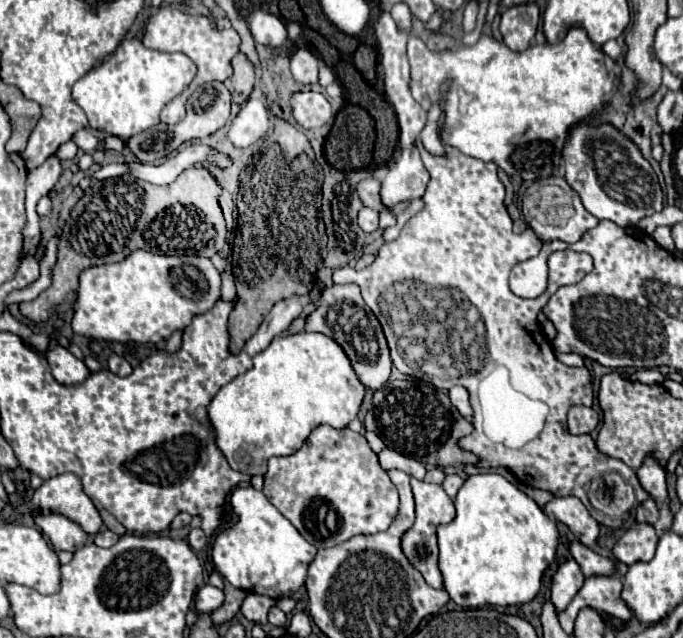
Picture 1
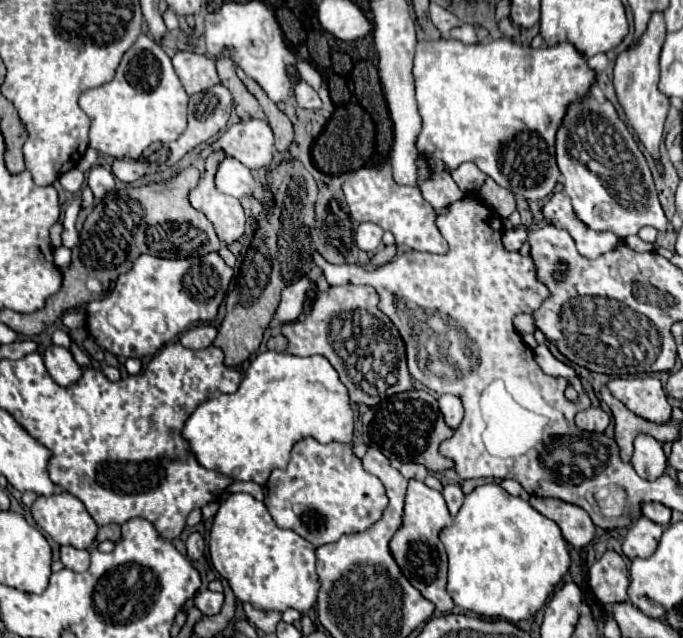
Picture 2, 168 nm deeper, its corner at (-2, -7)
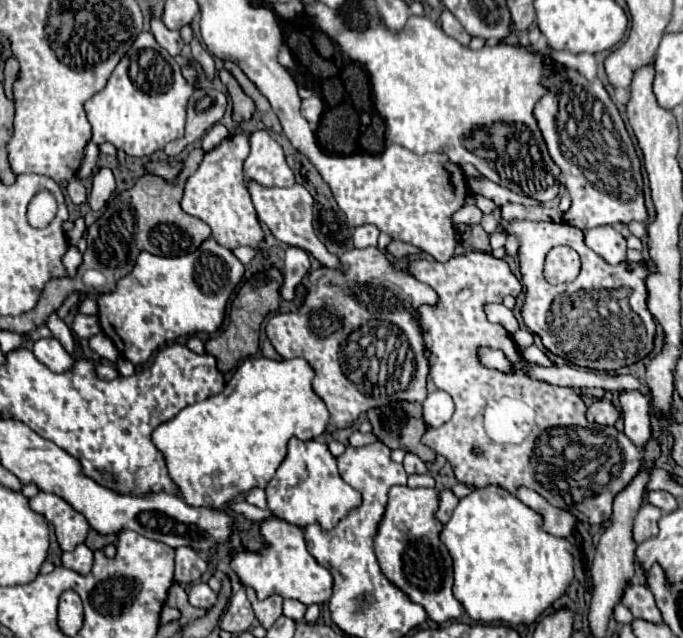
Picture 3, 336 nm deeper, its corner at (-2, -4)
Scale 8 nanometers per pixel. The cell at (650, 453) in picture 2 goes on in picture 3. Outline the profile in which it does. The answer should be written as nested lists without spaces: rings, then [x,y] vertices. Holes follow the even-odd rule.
[[[620,391],[624,433],[640,449],[642,449],[642,441],[650,437],[650,421],[646,421],[646,405],[650,405],[650,401],[644,393]]]

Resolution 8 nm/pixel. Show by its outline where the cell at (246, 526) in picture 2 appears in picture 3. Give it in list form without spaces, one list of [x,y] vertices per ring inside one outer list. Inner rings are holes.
[[[268,519],[260,527],[264,549],[258,553],[240,551],[232,557],[232,569],[240,577],[244,587],[254,587],[258,597],[268,597],[270,593],[282,593],[284,599],[298,599],[304,605],[326,603],[332,597],[334,577],[322,567],[306,549],[304,531],[296,525],[290,525],[282,519]]]

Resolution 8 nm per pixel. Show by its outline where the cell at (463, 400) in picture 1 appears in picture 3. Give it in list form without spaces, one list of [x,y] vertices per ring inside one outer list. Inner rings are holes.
[[[434,391],[422,403],[422,421],[428,427],[442,427],[454,413],[454,401],[448,393]]]

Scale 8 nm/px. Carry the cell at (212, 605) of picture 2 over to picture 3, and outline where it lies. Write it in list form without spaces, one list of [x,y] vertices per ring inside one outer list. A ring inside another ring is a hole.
[[[196,583],[196,585],[192,585],[192,589],[190,589],[190,593],[188,593],[190,605],[194,605],[194,607],[204,607],[204,609],[210,609],[210,607],[214,605],[216,597],[218,597],[218,595],[216,595],[206,583]]]

